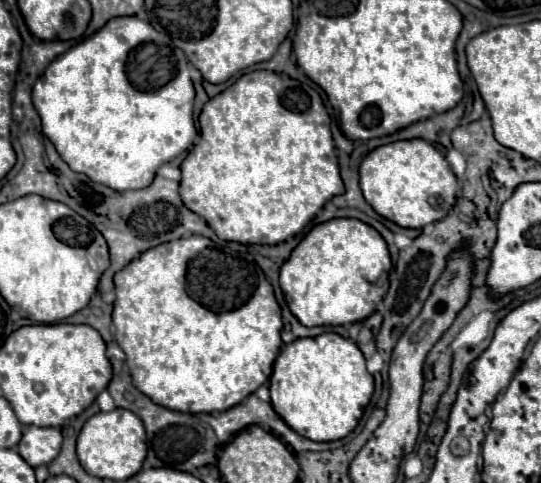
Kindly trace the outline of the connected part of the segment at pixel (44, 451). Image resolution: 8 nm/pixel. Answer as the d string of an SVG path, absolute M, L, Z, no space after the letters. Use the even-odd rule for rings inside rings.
M28 425L18 443L18 453L28 465L38 467L48 465L58 455L60 445L62 445L60 429Z

